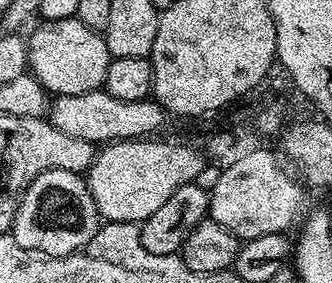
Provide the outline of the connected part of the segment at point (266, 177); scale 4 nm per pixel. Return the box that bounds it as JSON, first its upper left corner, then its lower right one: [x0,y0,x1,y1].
[209,148,304,241]

